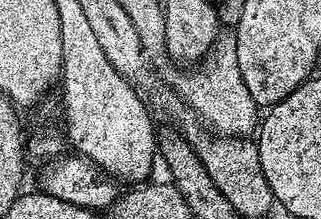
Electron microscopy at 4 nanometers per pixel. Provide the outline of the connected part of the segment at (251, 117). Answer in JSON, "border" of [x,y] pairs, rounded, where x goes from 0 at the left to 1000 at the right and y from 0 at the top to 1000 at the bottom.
{"border":[[[723,192],[651,224],[636,279],[595,311],[604,311],[595,329],[567,329],[536,365],[555,452],[654,603],[685,621],[776,626],[807,580],[810,498],[798,466],[785,466],[773,393],[760,393],[748,283],[735,283],[735,237],[723,237]]]}

